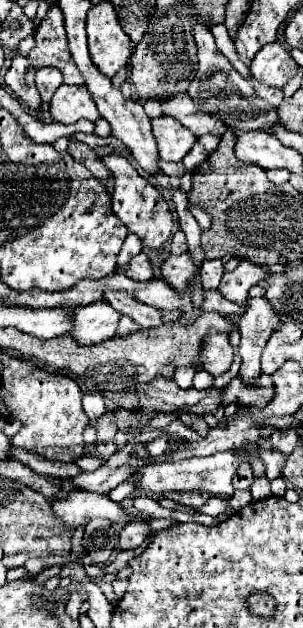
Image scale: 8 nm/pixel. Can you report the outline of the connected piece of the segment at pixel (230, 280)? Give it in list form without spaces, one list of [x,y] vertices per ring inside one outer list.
[[[247,258],[239,262],[239,266],[233,272],[225,272],[223,280],[219,284],[219,292],[229,298],[231,302],[245,304],[249,296],[249,288],[255,286],[259,280],[267,280],[271,276],[265,266],[259,266]]]

